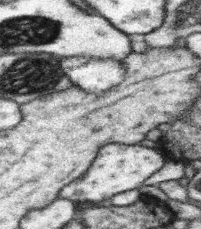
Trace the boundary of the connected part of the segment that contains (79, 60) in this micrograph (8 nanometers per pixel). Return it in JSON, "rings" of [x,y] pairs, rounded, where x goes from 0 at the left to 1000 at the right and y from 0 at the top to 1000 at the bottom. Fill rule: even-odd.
{"rings":[[[363,245],[303,262],[323,323],[403,384],[443,402],[522,402],[602,358],[612,306],[582,262],[483,262],[423,245]]]}

